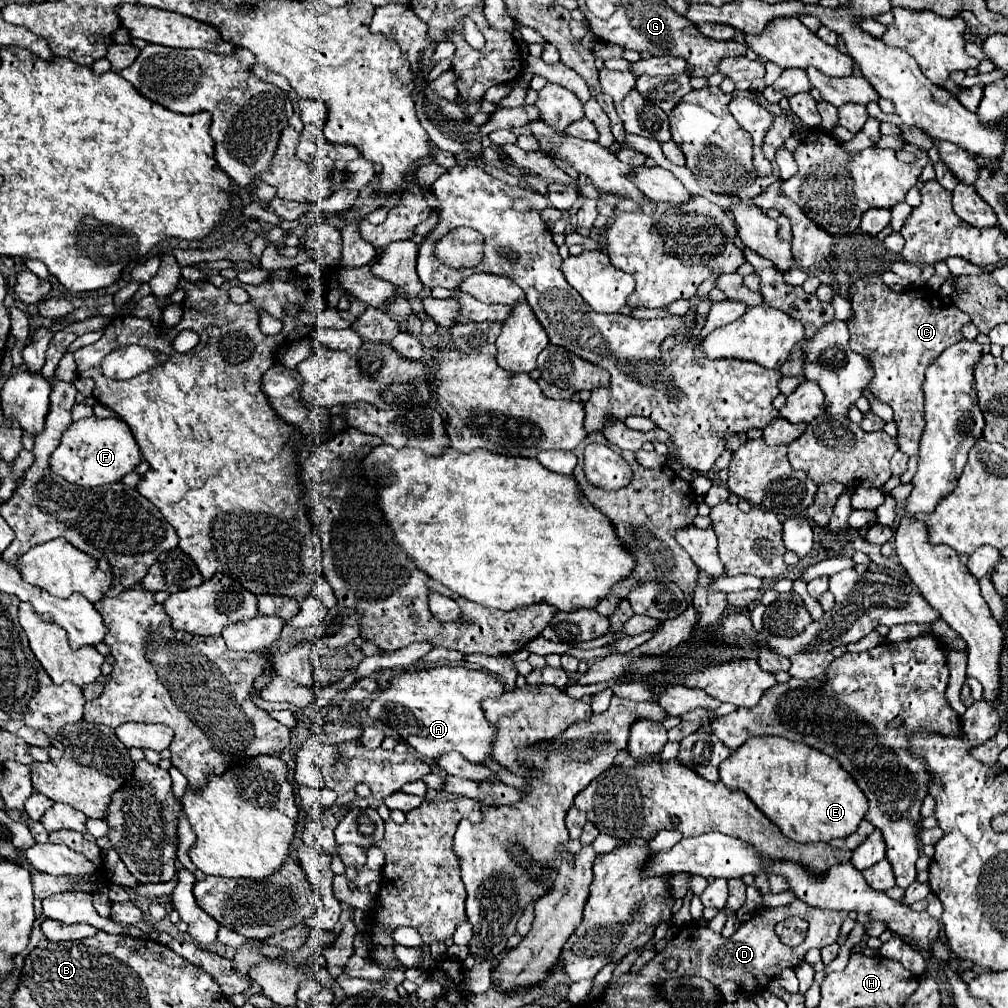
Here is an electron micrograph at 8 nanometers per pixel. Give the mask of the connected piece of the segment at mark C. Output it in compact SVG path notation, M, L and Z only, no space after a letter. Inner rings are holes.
M859 280L849 288L849 292L853 308L853 316L845 320L851 334L849 346L853 352L859 352L871 360L875 378L869 388L877 400L893 408L899 428L899 448L905 454L915 456L925 430L925 370L945 348L963 340L961 328L969 324L971 318L955 306L947 308L943 302L939 306L939 296L931 288L891 292L881 280L875 284Z

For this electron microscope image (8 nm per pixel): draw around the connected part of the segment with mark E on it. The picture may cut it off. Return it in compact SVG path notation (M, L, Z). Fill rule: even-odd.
M753 736L719 764L719 776L727 788L743 790L753 804L795 842L829 842L833 838L845 838L857 830L867 812L865 794L837 760L809 748L807 744L791 742L781 736Z

